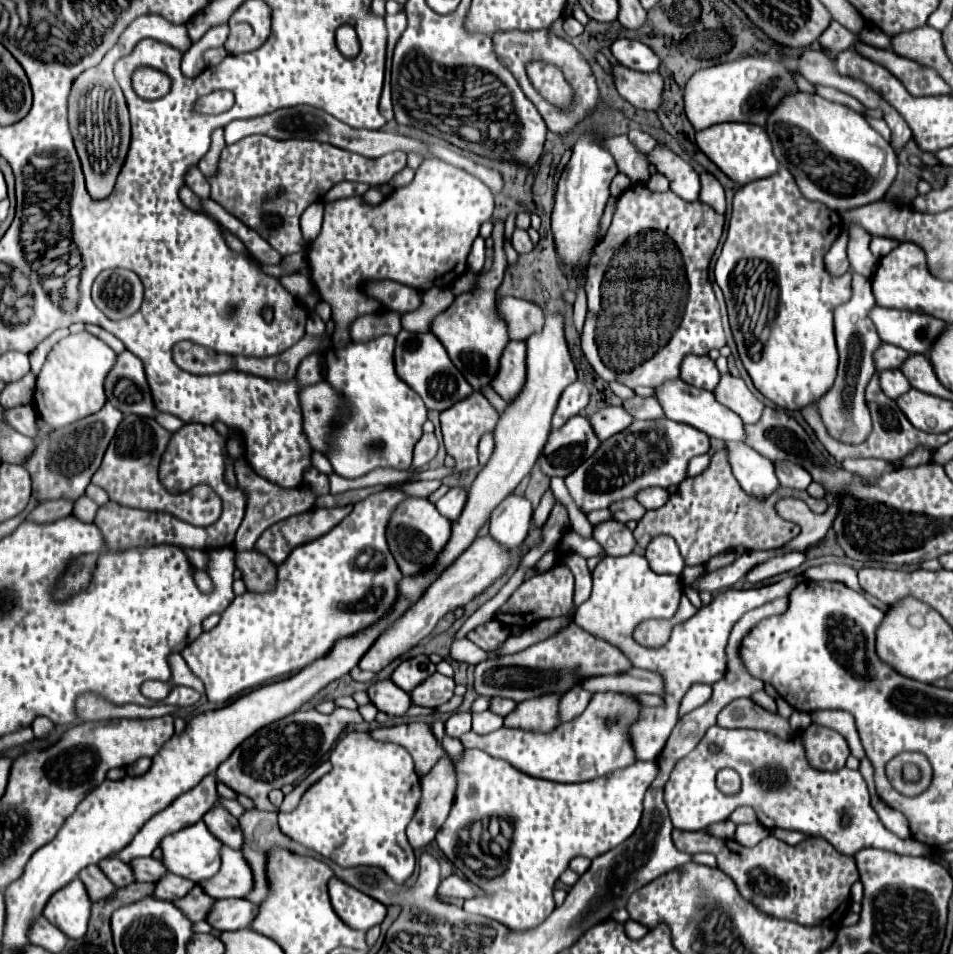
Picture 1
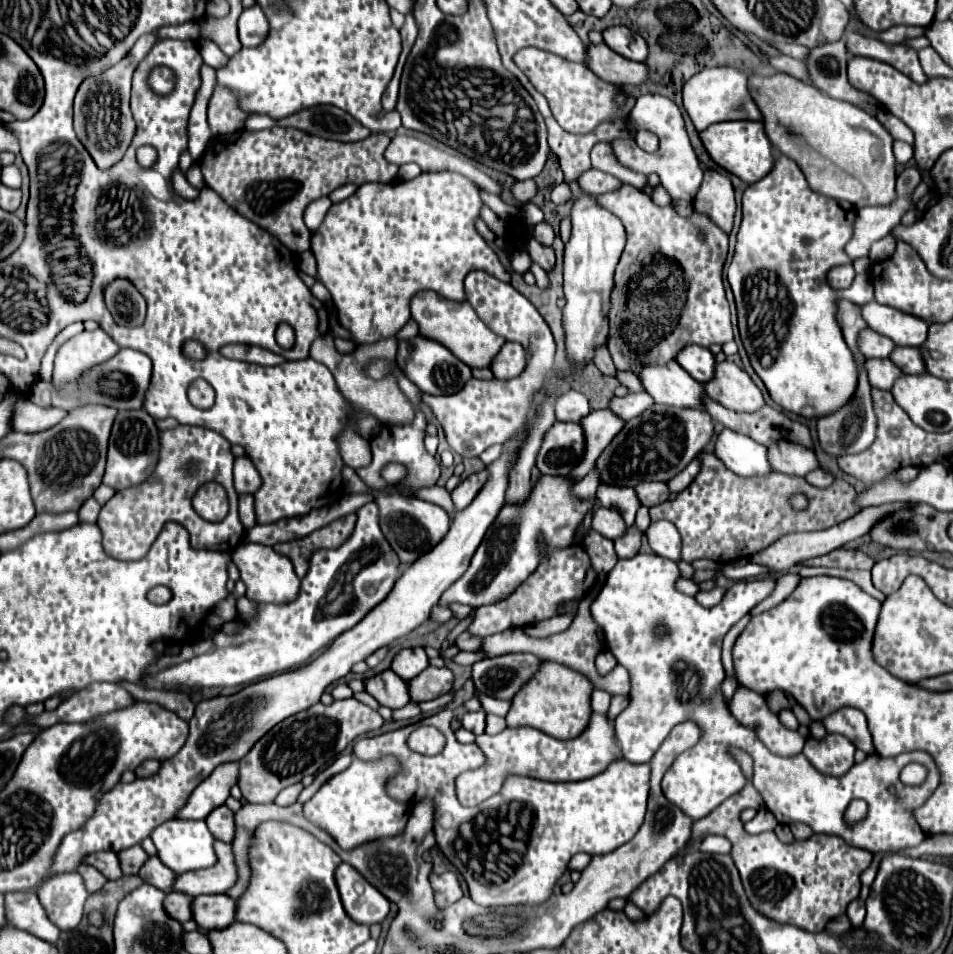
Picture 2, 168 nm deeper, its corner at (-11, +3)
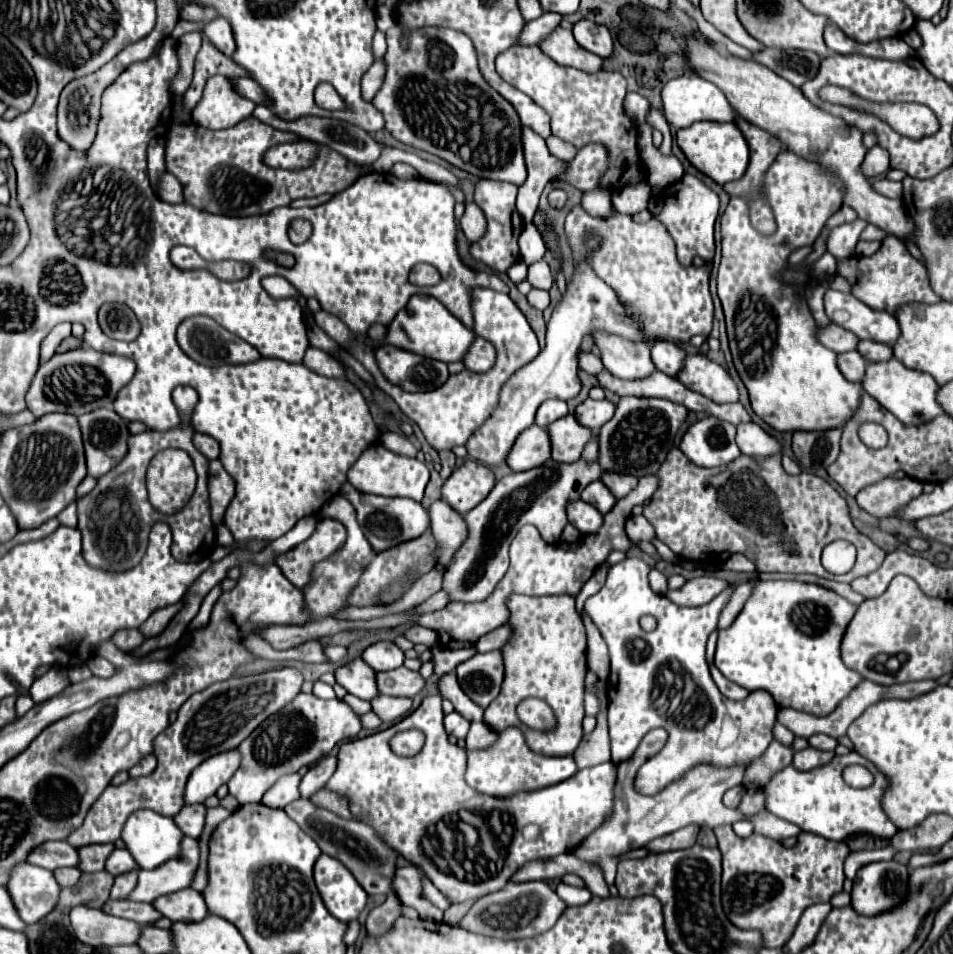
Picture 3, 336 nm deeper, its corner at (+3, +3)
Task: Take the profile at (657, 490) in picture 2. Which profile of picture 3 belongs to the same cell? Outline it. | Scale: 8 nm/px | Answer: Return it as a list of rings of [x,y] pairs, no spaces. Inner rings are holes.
[[[604,471],[600,479],[602,479],[602,483],[610,489],[610,493],[616,499],[626,497],[638,485],[638,477],[634,477],[634,475],[622,475],[622,473],[614,473],[614,471]]]

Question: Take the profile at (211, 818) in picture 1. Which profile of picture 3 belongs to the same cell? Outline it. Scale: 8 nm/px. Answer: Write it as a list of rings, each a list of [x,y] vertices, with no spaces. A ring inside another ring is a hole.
[[[194,803],[194,805],[184,805],[178,811],[178,815],[174,815],[172,819],[184,831],[184,835],[198,839],[204,827],[204,815],[206,815],[206,807],[202,803]]]

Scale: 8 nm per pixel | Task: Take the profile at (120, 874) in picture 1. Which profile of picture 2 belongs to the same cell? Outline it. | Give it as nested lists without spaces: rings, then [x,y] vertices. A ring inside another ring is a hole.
[[[96,853],[96,855],[90,855],[86,863],[98,867],[98,871],[102,871],[110,881],[116,881],[122,877],[122,869],[116,853]]]

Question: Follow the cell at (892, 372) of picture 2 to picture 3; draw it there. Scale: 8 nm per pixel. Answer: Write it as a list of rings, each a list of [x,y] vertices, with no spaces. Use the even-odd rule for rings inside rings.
[[[846,351],[838,355],[838,369],[842,371],[842,375],[848,381],[860,381],[866,369],[866,361],[862,359],[862,355],[858,355],[858,351]]]

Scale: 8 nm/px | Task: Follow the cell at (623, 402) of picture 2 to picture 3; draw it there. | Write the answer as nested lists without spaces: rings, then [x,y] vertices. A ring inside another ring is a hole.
[[[586,399],[584,403],[580,403],[574,411],[574,417],[580,425],[598,431],[606,421],[612,419],[614,415],[614,403],[610,403],[608,399],[602,401],[594,401],[594,399]]]

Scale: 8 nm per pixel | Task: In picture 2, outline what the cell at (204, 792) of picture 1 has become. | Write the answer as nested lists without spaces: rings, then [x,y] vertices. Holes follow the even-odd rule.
[[[226,763],[216,767],[216,771],[212,771],[212,775],[192,791],[186,805],[176,813],[176,819],[206,819],[216,807],[224,805],[236,779],[238,763]]]

